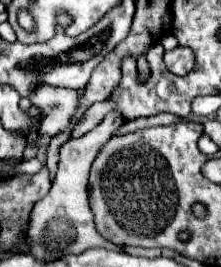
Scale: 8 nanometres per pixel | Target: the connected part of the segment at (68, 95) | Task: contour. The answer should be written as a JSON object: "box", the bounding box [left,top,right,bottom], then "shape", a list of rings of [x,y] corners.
{"box":[29,85,81,139],"shape":[[[39,85],[31,93],[29,99],[43,113],[39,137],[51,139],[61,129],[67,127],[71,115],[77,109],[77,103],[79,103],[81,95],[73,89],[57,89],[57,87],[49,87],[49,85]]]}

